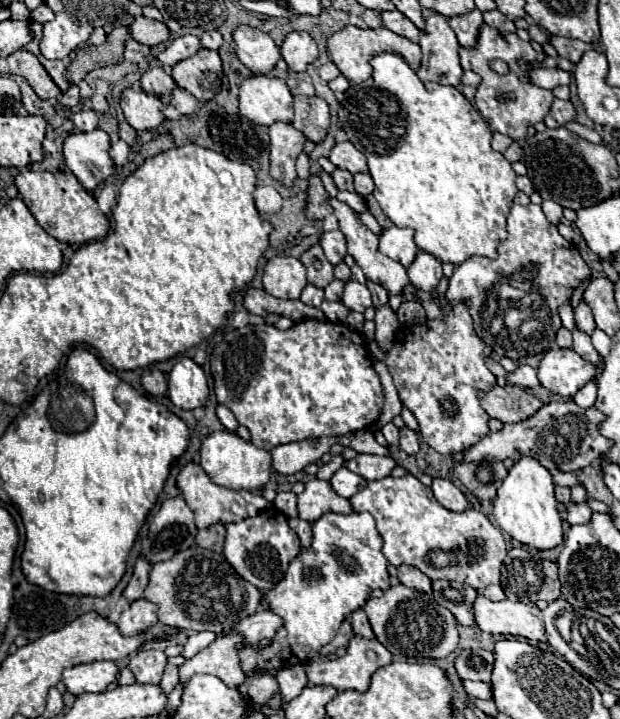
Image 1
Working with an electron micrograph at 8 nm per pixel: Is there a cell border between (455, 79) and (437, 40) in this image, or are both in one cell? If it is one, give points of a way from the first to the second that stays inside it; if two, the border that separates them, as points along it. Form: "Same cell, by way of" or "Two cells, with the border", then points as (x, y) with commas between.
Same cell, by way of (452, 72)

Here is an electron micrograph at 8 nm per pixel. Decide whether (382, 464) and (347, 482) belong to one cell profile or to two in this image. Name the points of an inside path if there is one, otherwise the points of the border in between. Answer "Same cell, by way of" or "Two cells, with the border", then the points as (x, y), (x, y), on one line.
Two cells, with the border (343, 466), (346, 467), (346, 469), (349, 469), (352, 473), (357, 473), (360, 477), (367, 479), (367, 482)

